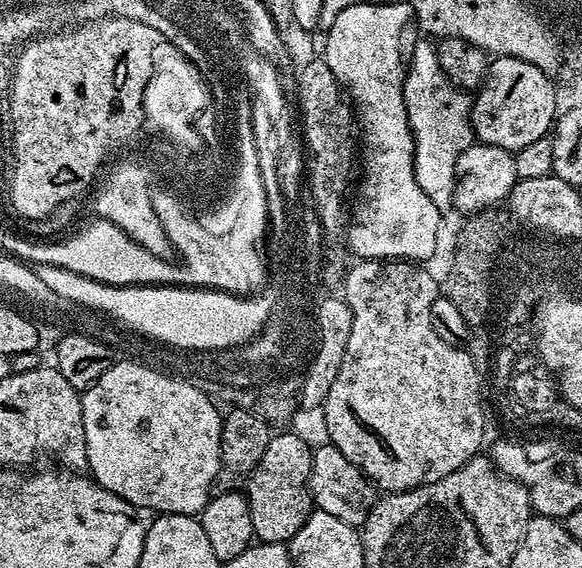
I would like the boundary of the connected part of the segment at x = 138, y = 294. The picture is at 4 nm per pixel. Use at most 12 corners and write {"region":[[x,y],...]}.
{"region":[[169,284],[80,288],[82,307],[189,351],[243,346],[260,292]]}

